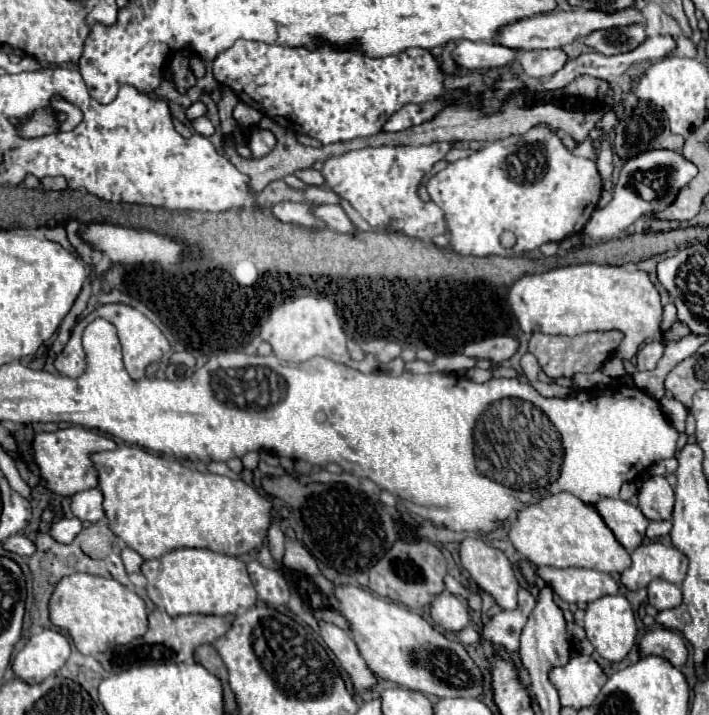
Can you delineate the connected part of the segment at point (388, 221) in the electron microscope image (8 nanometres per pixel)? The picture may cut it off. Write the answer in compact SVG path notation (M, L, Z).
M435 142L429 146L379 146L351 150L333 156L323 166L327 186L345 198L371 226L403 232L419 240L431 240L445 232L443 212L435 204L425 204L417 196L417 186L429 174L437 160L449 152L449 142Z

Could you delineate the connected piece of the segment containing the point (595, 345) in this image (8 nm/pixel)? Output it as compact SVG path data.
M619 330L609 332L587 332L579 336L547 336L547 334L533 334L529 340L529 352L537 358L539 366L549 378L561 378L561 376L573 376L577 372L591 374L603 366L607 358L613 356L619 342L623 340L623 334Z

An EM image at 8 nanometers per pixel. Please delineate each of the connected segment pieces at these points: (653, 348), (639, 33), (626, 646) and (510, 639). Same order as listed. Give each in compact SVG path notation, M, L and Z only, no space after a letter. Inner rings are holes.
M649 342L645 344L639 352L637 352L637 370L645 372L645 370L653 370L659 362L659 358L663 356L663 344L661 342Z
M631 24L611 30L595 30L585 38L585 44L593 50L611 56L611 54L623 54L635 50L641 42L645 42L645 26L643 24Z
M615 594L615 596L603 596L591 602L585 610L585 633L601 658L609 662L621 662L635 646L635 638L638 635L635 614L631 610L629 600L623 594Z
M521 588L517 610L505 612L505 614L493 614L487 622L487 626L483 626L483 638L493 644L501 644L509 652L517 654L519 636L521 636L521 630L533 610L533 606L535 606L535 598L531 596L529 590Z

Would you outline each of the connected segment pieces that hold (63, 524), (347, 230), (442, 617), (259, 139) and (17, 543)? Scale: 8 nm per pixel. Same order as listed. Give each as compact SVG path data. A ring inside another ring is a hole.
M61 518L57 522L53 522L51 526L43 528L43 532L47 532L53 540L61 542L61 544L71 544L73 538L81 532L83 522L77 518Z
M321 204L315 208L315 214L329 224L329 228L333 228L335 232L343 232L343 234L355 234L355 226L353 222L347 218L347 214L343 212L341 206L333 206L333 204Z
M441 592L431 602L431 618L437 626L449 632L459 632L469 622L469 608L461 598L449 592Z
M255 128L251 132L251 138L249 138L249 150L255 158L263 158L265 154L269 154L273 150L273 146L277 144L275 136L269 132L269 130L261 130L261 128Z
M15 534L15 536L9 536L5 542L3 542L3 548L7 552L13 552L13 554L19 554L19 556L31 556L35 552L35 544L21 536L21 534Z

